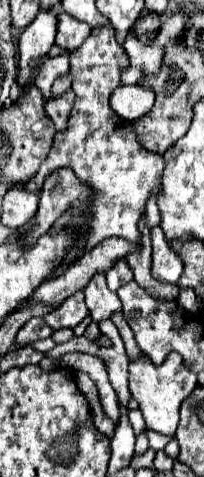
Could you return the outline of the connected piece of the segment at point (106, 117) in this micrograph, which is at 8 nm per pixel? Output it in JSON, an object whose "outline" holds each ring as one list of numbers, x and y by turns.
{"outline":[[110,26,92,28,92,34,84,40,84,44,70,52,70,76,76,102,70,112,66,132,58,132,54,136,48,158,42,162,35,176,24,184,26,190,39,192,46,176,54,170,68,167,76,172,78,180,92,190,90,206,84,210,90,218,90,224,84,228,86,250,112,236,130,242,140,240,138,220,150,194,160,190,160,176,164,170,162,156,146,152,146,148,138,144,138,136,134,136,130,122,110,108,110,96,118,86,122,86,120,76,128,64,126,50,116,42,114,28]]}

